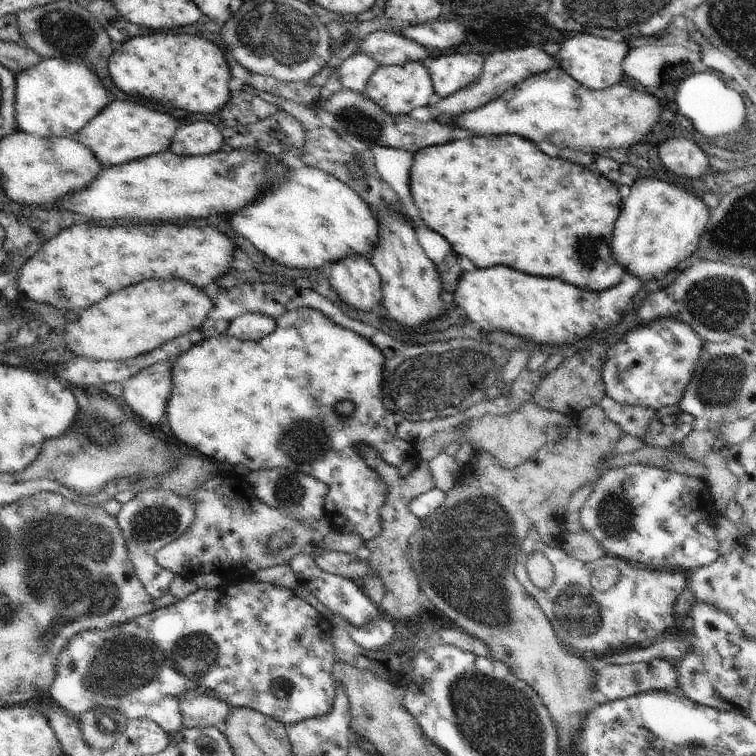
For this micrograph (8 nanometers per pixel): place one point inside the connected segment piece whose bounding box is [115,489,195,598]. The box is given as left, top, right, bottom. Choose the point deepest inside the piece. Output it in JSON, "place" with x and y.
{"place":[152,519]}

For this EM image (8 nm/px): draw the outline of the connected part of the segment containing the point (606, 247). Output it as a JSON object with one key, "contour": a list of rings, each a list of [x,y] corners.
{"contour":[[[474,136],[474,138],[464,138],[456,140],[456,142],[448,142],[441,145],[432,145],[420,149],[414,153],[414,160],[410,171],[409,189],[413,196],[413,202],[418,208],[419,215],[424,224],[434,232],[444,236],[450,246],[454,248],[454,252],[458,252],[460,256],[466,256],[480,269],[485,269],[496,264],[504,264],[508,268],[516,268],[520,272],[532,274],[532,276],[542,278],[560,278],[564,282],[573,284],[574,286],[589,291],[605,291],[616,286],[623,280],[627,272],[622,268],[610,252],[610,240],[613,236],[613,228],[621,211],[622,199],[618,193],[618,185],[610,181],[608,177],[594,174],[588,168],[570,164],[562,158],[550,158],[548,154],[544,154],[536,144],[532,144],[526,138],[520,136]]]}

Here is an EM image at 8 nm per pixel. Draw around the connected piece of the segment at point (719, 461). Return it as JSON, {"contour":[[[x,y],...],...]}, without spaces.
{"contour":[[[711,450],[702,458],[702,463],[706,466],[707,475],[705,482],[713,498],[713,507],[717,514],[724,514],[727,505],[731,500],[736,499],[736,494],[739,488],[739,479],[727,468],[727,459],[721,456],[720,451]]]}

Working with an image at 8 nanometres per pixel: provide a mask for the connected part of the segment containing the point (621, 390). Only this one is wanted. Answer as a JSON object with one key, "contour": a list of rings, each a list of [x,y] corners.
{"contour":[[[674,319],[654,320],[652,324],[630,332],[606,356],[602,371],[606,394],[621,405],[640,405],[656,410],[676,405],[684,394],[685,386],[698,370],[699,352],[705,342],[686,323]]]}

